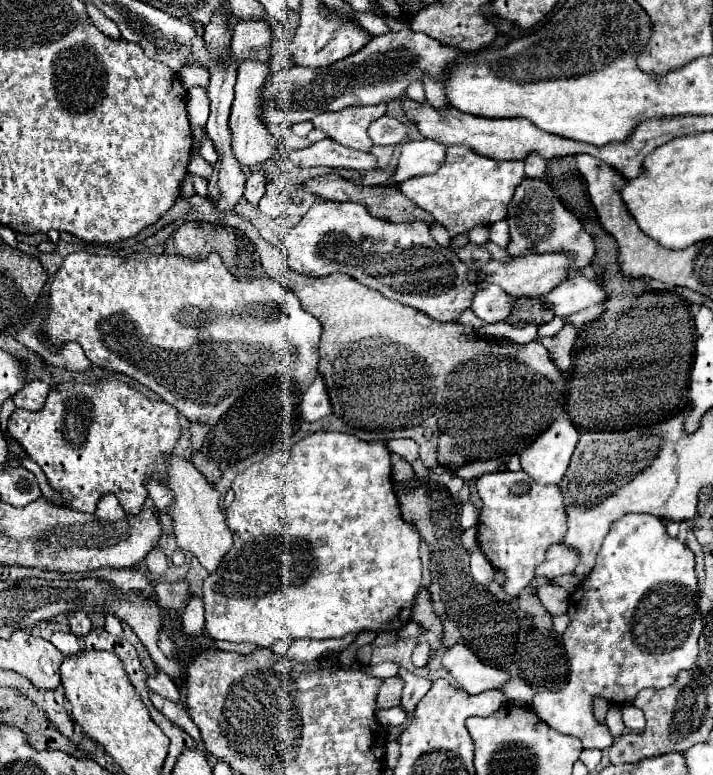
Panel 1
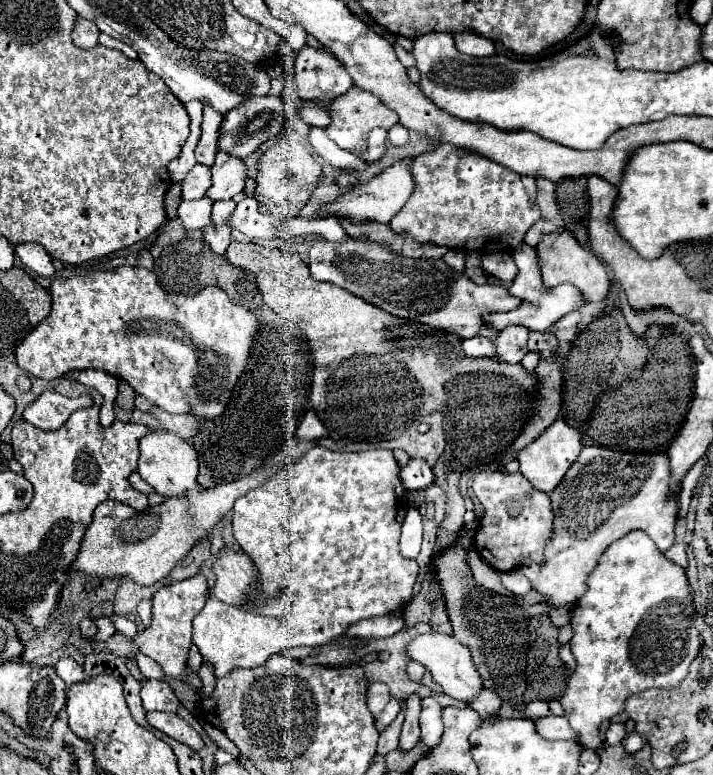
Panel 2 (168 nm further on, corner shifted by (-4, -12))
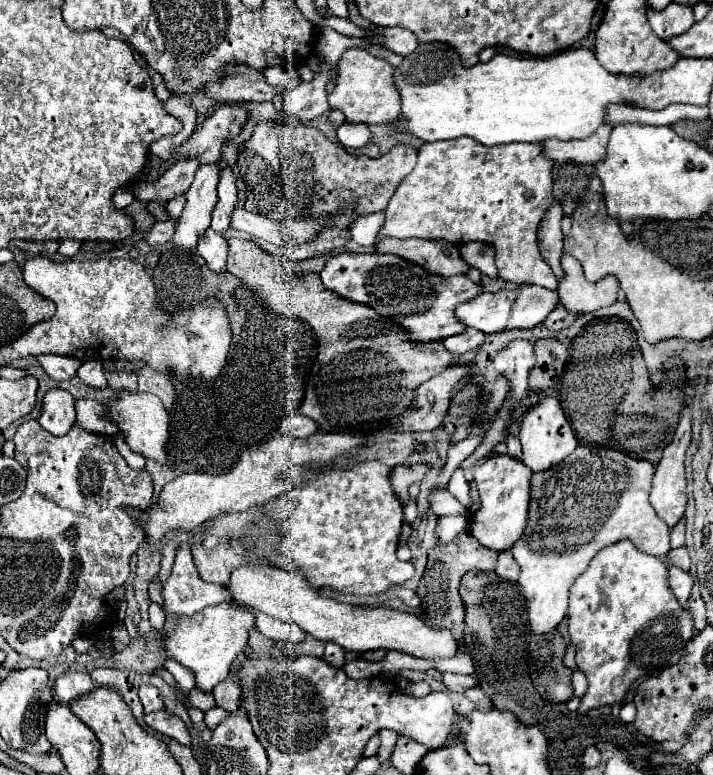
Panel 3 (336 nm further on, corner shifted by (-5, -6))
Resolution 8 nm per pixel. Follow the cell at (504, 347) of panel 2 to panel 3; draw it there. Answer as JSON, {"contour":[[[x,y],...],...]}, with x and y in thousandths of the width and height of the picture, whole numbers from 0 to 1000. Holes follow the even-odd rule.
{"contour":[[[724,439],[718,441],[710,452],[698,454],[696,462],[690,465],[690,472],[696,475],[696,480],[701,485],[707,485],[715,495],[715,521],[727,524],[727,519],[732,519],[741,508],[741,485],[743,477],[749,475],[752,459],[749,459],[749,449],[741,439]]]}

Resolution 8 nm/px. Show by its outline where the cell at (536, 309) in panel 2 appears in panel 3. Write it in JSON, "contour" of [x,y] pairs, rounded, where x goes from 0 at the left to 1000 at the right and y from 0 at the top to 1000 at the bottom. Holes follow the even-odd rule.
{"contour":[[[727,369],[724,374],[701,374],[696,379],[676,377],[670,385],[659,385],[640,395],[637,405],[642,415],[648,415],[656,423],[668,423],[679,431],[718,426],[718,423],[749,423],[757,418],[783,392],[783,377],[757,372],[757,369]]]}

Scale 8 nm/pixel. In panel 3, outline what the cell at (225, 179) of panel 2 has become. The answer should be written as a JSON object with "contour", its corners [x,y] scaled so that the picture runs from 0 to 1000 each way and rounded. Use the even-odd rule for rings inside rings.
{"contour":[[[283,214],[275,219],[275,230],[261,248],[261,263],[258,271],[247,286],[241,312],[247,320],[258,325],[269,325],[278,315],[278,307],[292,297],[295,292],[295,276],[300,263],[306,261],[303,253],[303,237],[306,237],[306,214]]]}

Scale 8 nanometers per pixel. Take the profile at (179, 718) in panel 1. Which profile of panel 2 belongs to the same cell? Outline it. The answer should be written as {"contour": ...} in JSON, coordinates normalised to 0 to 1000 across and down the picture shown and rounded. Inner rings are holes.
{"contour":[[[206,919],[206,932],[215,939],[231,945],[234,950],[240,950],[240,952],[257,957],[257,960],[262,960],[271,968],[282,968],[288,963],[282,950],[276,947],[276,942],[271,942],[257,926],[251,926],[243,919],[237,919],[237,921],[231,921],[231,919]]]}

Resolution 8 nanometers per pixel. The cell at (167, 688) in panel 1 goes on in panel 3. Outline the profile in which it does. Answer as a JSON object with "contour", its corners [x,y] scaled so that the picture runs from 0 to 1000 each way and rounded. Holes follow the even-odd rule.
{"contour":[[[199,883],[196,890],[194,890],[194,898],[196,898],[196,906],[202,911],[202,919],[219,919],[219,916],[227,916],[230,908],[227,908],[227,898],[224,898],[224,890],[216,888],[216,885],[208,885],[208,883]]]}

